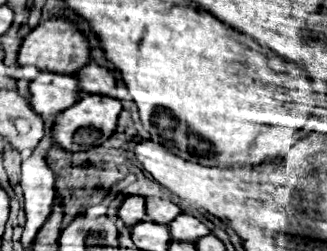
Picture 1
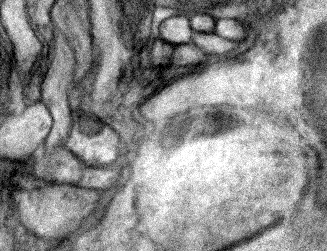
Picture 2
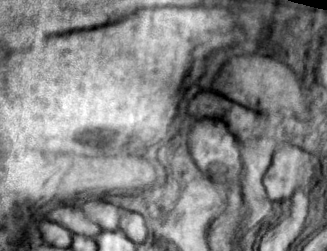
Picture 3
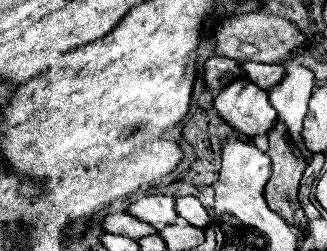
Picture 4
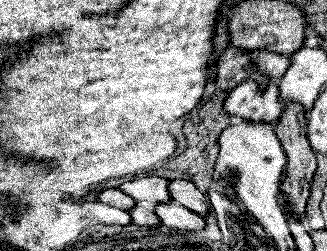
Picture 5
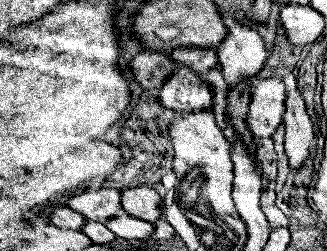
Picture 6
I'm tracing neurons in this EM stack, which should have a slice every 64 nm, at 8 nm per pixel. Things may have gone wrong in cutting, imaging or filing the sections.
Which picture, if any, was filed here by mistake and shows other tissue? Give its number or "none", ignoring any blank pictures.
none

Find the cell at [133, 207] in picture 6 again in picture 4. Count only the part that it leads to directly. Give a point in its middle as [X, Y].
[190, 209]

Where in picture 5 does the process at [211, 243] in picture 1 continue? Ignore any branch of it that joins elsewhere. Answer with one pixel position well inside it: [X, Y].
[102, 213]

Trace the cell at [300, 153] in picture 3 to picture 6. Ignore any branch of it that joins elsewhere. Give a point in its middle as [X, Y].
[265, 113]

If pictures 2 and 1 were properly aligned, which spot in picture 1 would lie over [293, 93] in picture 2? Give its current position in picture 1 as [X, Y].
[281, 202]

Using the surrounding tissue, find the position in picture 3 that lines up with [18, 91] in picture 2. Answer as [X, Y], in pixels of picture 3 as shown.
[296, 213]

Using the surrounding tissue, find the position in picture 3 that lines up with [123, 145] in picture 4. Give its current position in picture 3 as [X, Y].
[85, 147]

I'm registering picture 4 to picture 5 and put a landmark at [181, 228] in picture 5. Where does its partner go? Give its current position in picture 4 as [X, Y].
[182, 248]

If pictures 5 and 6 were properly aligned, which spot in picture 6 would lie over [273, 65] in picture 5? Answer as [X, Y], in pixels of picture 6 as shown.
[207, 63]

